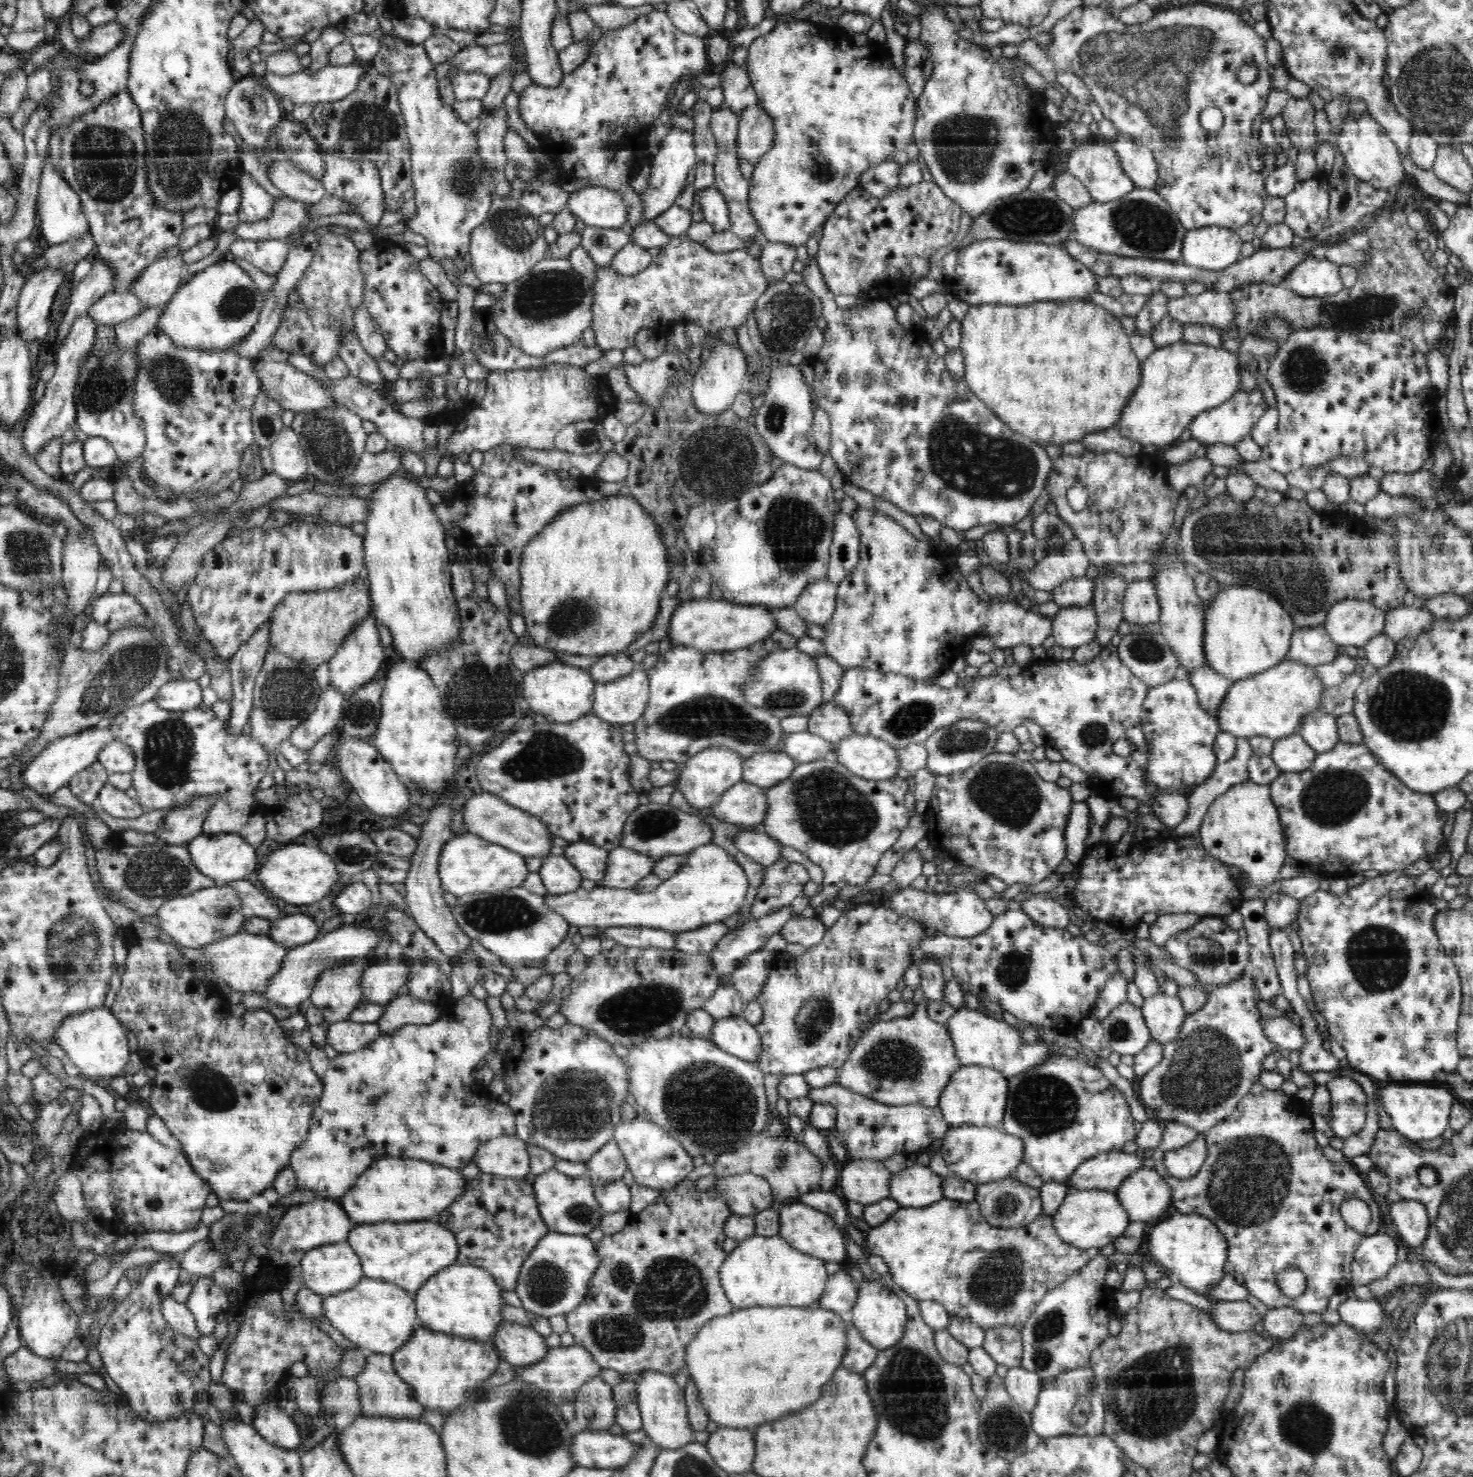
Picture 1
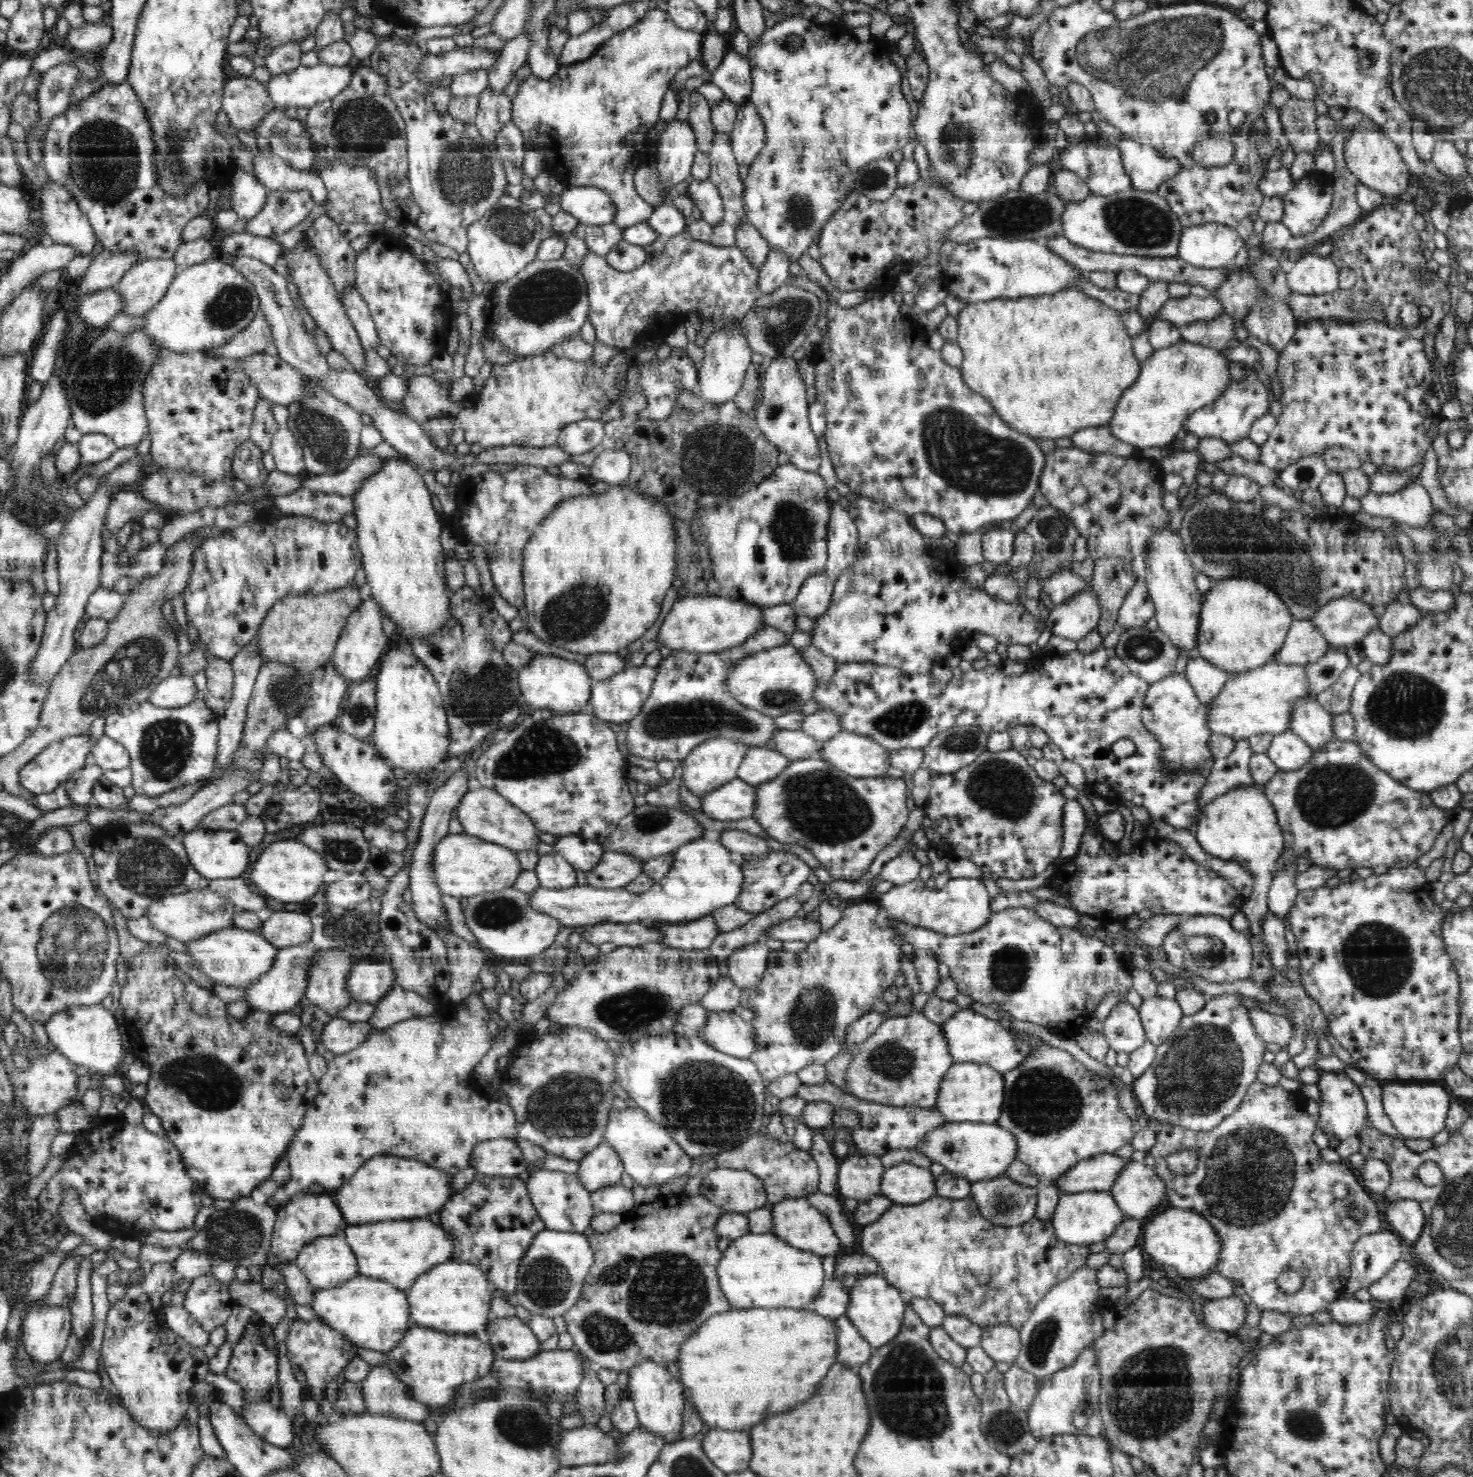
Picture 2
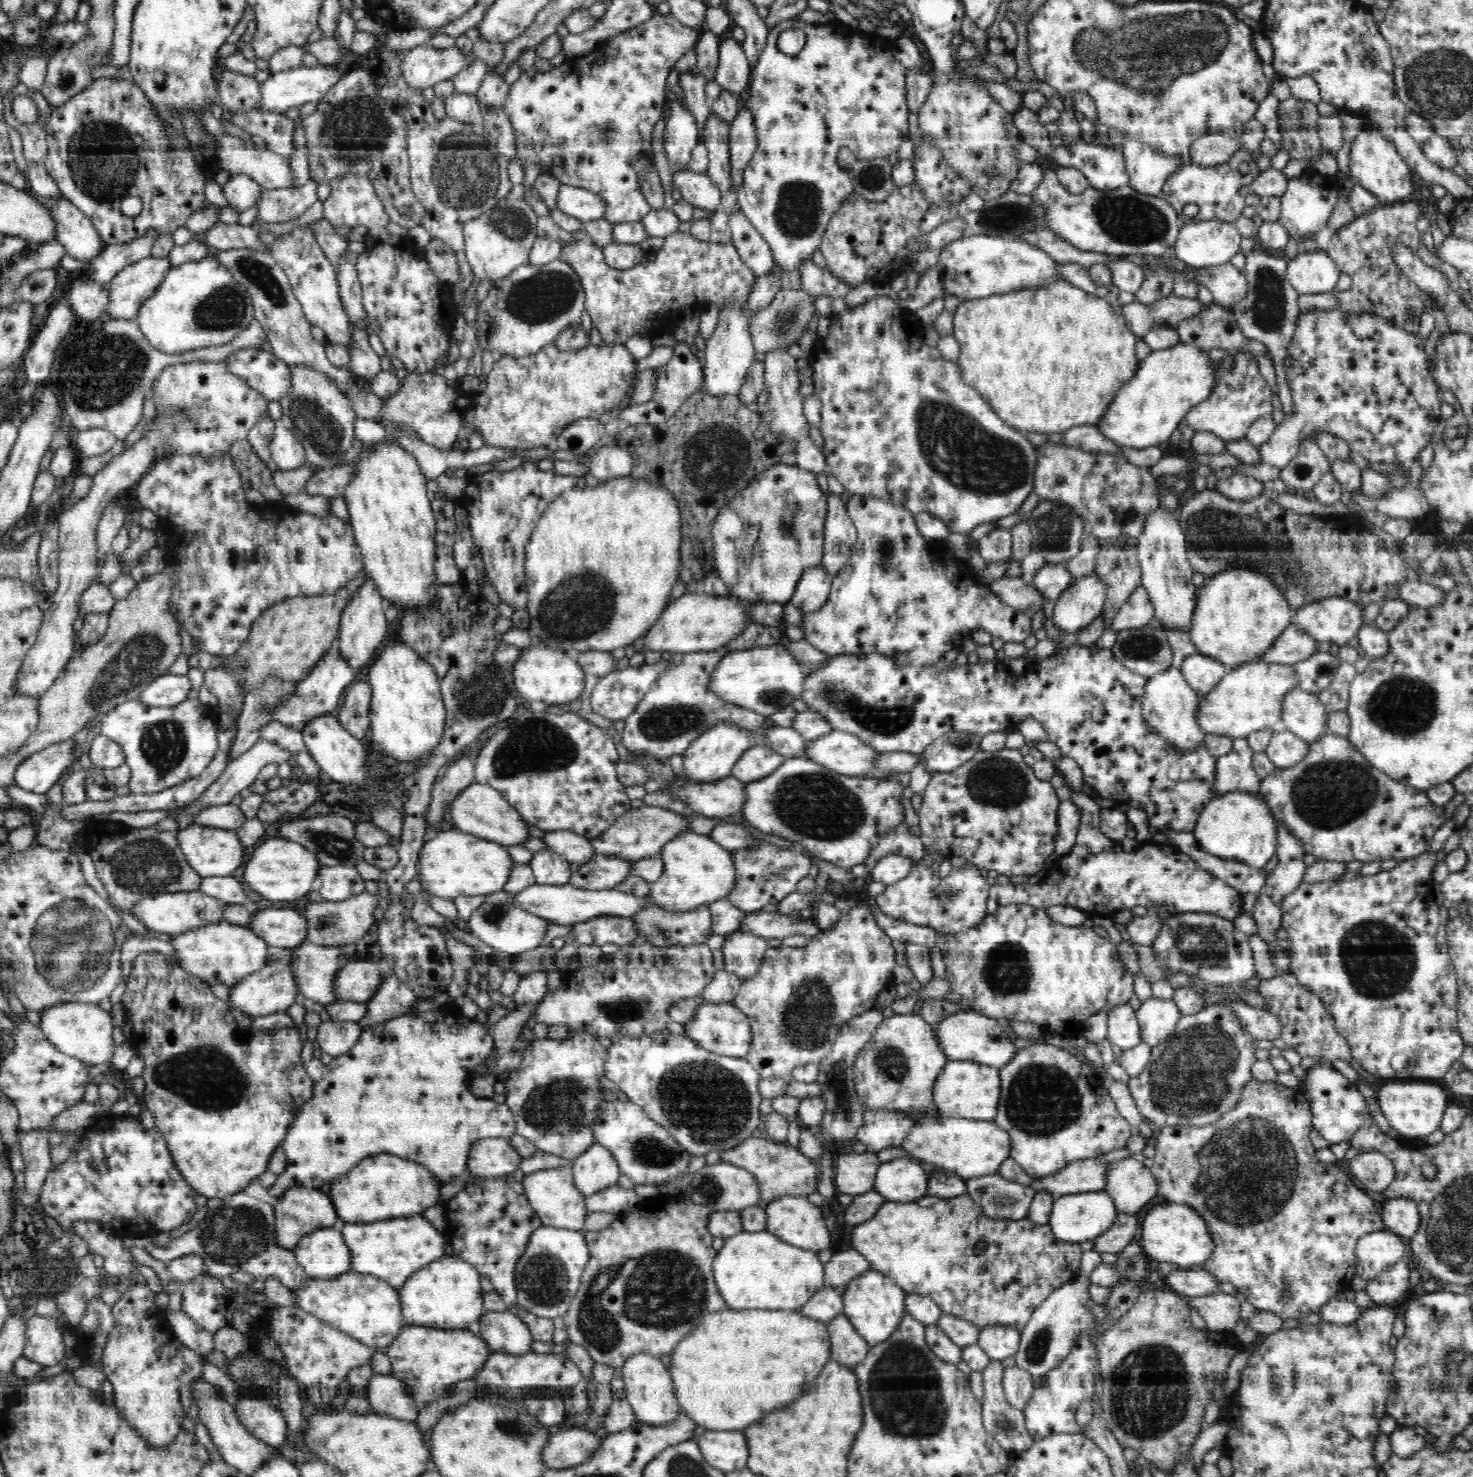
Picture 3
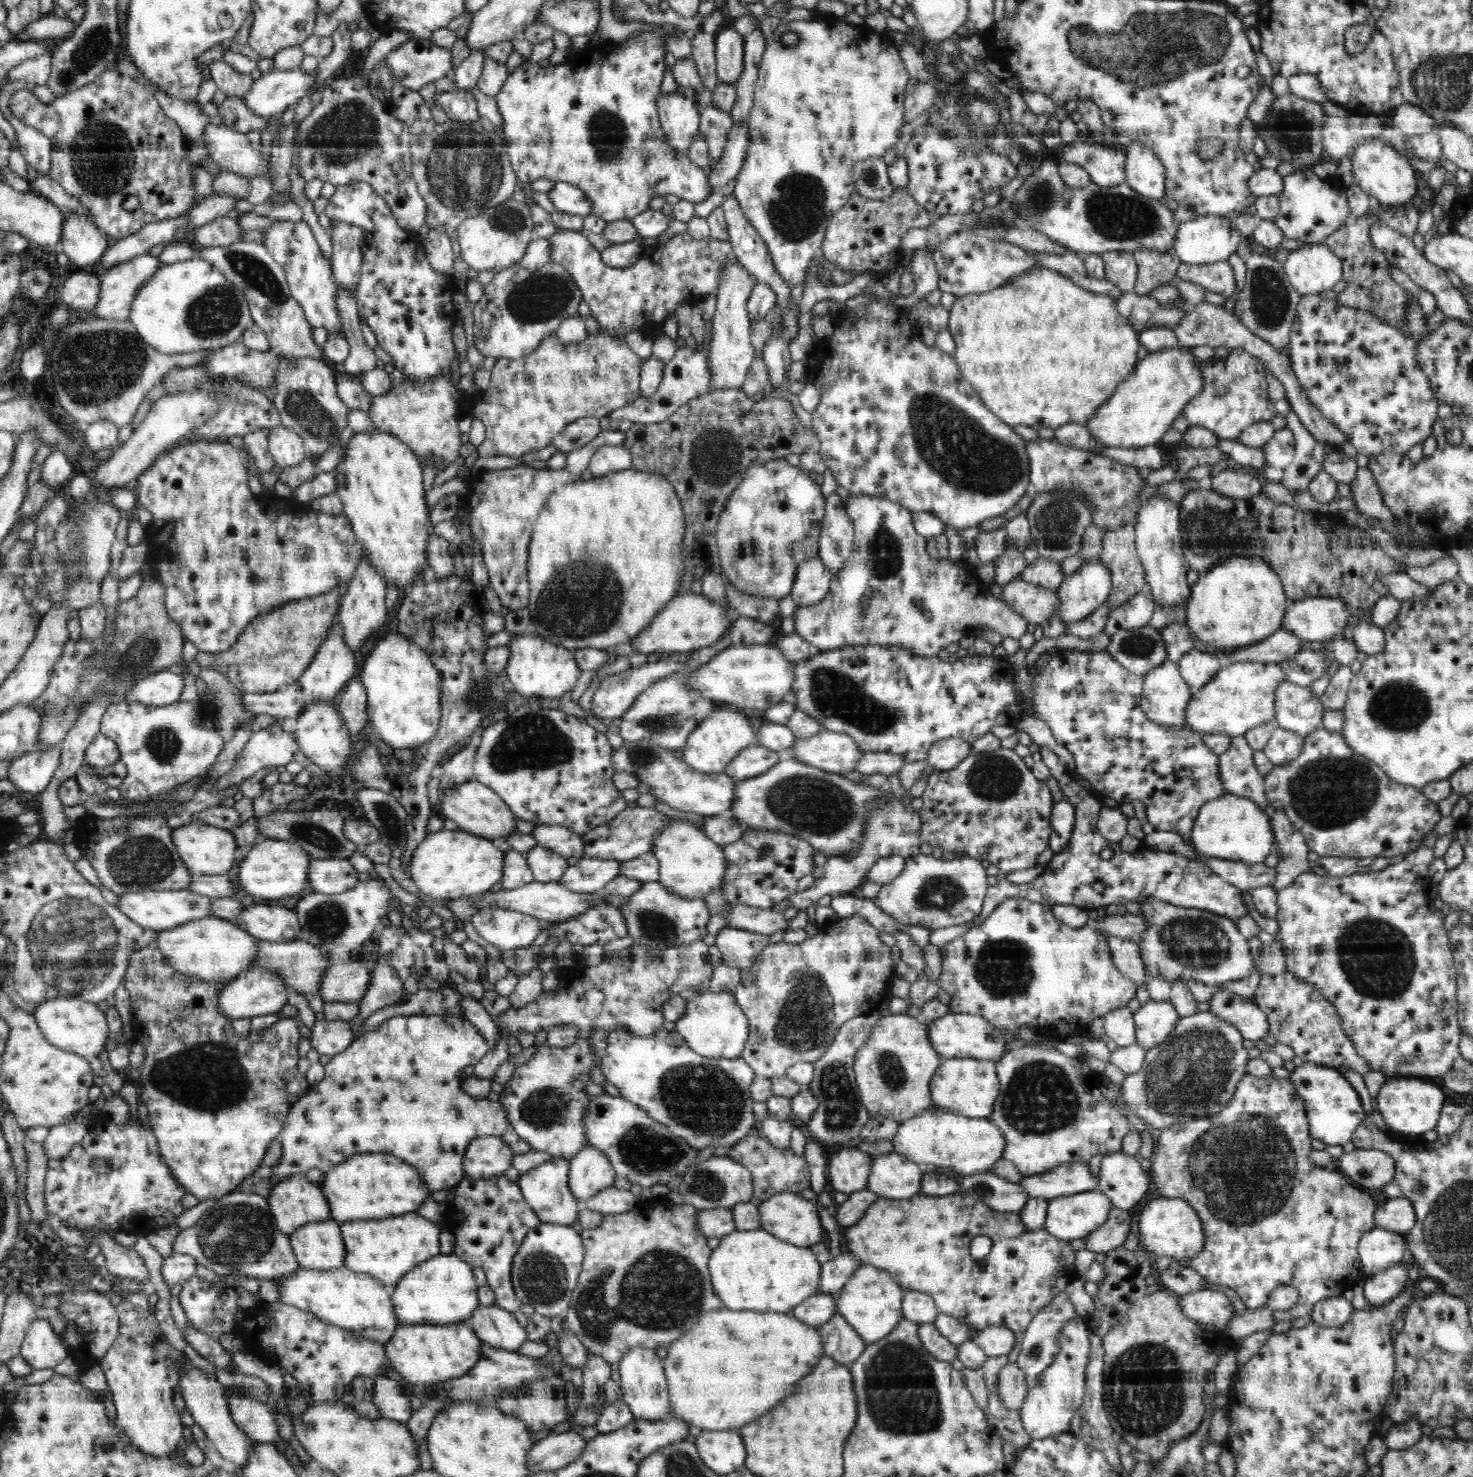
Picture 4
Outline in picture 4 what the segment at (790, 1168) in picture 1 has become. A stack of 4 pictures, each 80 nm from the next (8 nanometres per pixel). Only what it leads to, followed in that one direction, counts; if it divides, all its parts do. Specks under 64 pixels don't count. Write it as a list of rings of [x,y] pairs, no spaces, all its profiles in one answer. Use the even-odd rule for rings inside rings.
[[[746,1136],[734,1144],[728,1156],[752,1173],[754,1196],[750,1202],[756,1206],[780,1192],[794,1192],[800,1195],[810,1188],[811,1174],[805,1158],[797,1156],[792,1149],[780,1150],[772,1147],[766,1138]]]

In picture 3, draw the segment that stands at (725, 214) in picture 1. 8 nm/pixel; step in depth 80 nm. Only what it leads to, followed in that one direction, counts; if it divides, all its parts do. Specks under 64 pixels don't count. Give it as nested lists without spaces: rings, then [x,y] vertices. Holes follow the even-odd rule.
[[[689,167],[672,176],[674,190],[678,190],[682,199],[695,208],[709,212],[708,218],[714,216],[721,207],[722,194],[719,187],[706,173],[693,172]]]

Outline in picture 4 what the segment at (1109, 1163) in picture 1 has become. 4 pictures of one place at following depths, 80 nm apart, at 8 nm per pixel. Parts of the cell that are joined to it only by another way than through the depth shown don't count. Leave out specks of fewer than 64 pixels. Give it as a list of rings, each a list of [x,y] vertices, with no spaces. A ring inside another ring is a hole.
[[[1062,1164],[1050,1172],[1030,1175],[1021,1186],[1030,1198],[1050,1201],[1057,1197],[1098,1189],[1098,1175],[1092,1175],[1088,1164]]]

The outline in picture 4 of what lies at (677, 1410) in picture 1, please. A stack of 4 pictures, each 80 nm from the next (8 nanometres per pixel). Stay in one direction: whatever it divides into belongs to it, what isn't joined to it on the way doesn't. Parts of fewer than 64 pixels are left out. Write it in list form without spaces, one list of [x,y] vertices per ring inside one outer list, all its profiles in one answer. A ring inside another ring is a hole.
[[[644,1345],[633,1346],[619,1360],[620,1392],[636,1419],[649,1419],[658,1422],[668,1418],[670,1412],[670,1394],[666,1380],[663,1360],[660,1360],[654,1349]]]

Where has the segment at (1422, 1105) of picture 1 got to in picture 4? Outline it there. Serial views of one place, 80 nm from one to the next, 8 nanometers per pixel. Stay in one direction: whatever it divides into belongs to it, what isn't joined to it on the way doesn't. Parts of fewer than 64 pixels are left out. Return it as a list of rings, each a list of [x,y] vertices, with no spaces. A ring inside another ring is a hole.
[[[1401,1077],[1387,1079],[1380,1087],[1376,1102],[1378,1110],[1384,1118],[1390,1133],[1394,1135],[1422,1136],[1424,1133],[1435,1130],[1442,1107],[1448,1101],[1448,1094],[1443,1086],[1436,1086],[1436,1082],[1422,1082],[1423,1078]]]

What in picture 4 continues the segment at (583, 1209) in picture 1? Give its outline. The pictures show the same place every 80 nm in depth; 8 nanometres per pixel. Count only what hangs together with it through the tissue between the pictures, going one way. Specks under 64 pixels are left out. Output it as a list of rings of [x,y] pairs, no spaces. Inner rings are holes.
[[[554,1157],[554,1160],[540,1164],[530,1171],[521,1173],[517,1184],[522,1190],[522,1195],[528,1206],[534,1210],[542,1223],[572,1225],[578,1218],[581,1203],[570,1191],[569,1182],[569,1160],[562,1157]]]

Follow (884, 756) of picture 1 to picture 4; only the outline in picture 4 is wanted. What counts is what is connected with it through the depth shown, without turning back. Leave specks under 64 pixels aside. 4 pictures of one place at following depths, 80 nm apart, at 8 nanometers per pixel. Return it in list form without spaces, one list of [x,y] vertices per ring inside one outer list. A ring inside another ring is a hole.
[[[826,729],[814,736],[798,739],[790,750],[802,764],[840,774],[855,770],[862,753],[865,753],[857,747],[851,736]]]

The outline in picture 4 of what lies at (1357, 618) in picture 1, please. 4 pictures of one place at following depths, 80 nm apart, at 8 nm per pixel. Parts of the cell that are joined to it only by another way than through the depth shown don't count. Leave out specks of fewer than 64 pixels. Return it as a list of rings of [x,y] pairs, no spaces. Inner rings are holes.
[[[1306,597],[1288,600],[1281,628],[1302,641],[1328,642],[1344,636],[1344,628],[1351,614],[1345,602],[1338,598]]]

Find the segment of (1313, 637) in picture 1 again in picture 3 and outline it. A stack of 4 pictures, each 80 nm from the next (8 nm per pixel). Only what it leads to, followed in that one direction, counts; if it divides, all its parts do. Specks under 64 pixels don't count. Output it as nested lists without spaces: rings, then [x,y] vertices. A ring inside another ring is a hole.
[[[1290,624],[1280,633],[1276,644],[1272,644],[1268,652],[1264,652],[1260,661],[1293,665],[1296,662],[1304,662],[1312,654],[1316,654],[1317,646],[1316,638],[1312,638],[1305,630]]]

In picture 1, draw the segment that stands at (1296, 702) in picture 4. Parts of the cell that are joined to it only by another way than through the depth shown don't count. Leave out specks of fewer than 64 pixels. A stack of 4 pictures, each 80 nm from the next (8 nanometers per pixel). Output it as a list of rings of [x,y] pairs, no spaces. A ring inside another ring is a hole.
[[[1316,710],[1304,716],[1298,733],[1317,753],[1323,753],[1340,741],[1337,728],[1336,717]]]

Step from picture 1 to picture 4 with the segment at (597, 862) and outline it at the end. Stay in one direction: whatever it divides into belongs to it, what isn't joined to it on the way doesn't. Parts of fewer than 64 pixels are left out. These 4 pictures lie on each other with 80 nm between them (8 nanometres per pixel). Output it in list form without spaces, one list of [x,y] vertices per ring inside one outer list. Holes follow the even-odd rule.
[[[536,825],[531,832],[536,844],[552,849],[567,859],[569,856],[582,858],[582,837],[562,825]]]

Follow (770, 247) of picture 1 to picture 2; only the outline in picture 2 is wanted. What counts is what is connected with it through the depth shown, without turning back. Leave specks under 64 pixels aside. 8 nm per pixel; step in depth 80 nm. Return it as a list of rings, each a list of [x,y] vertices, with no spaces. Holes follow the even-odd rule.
[[[774,249],[768,252],[766,262],[762,264],[759,270],[758,288],[762,293],[762,297],[773,294],[776,288],[780,288],[782,284],[789,281],[790,273],[788,266],[791,261],[789,258]]]

